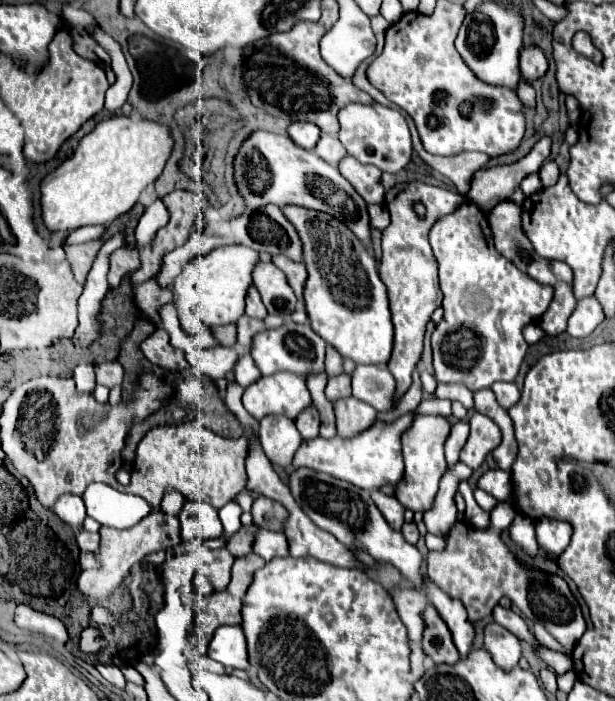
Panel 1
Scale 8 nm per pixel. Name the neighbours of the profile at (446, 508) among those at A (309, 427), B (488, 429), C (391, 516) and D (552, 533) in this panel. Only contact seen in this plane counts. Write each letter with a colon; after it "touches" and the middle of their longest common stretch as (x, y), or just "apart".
A: apart
B: touches (466, 464)
C: apart
D: apart

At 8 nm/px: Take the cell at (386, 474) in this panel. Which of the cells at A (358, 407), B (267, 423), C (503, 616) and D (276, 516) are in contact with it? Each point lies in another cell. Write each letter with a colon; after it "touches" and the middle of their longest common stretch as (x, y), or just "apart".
A: touches (358, 433)
B: touches (295, 452)
C: apart
D: apart

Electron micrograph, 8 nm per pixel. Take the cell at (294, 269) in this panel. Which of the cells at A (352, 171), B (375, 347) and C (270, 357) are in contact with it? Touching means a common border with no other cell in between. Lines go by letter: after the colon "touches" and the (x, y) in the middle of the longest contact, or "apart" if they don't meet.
A: apart
B: touches (304, 281)
C: apart

